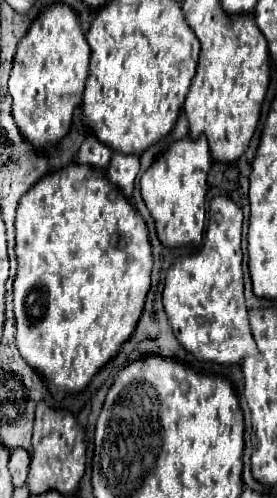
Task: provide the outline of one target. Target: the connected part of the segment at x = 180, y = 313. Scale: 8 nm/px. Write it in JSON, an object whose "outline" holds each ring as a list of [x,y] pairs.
{"outline":[[[216,197],[210,203],[210,221],[202,247],[176,261],[166,275],[162,303],[174,327],[174,335],[178,343],[200,361],[236,365],[246,355],[256,355],[242,285],[240,239],[242,209],[228,197]]]}

